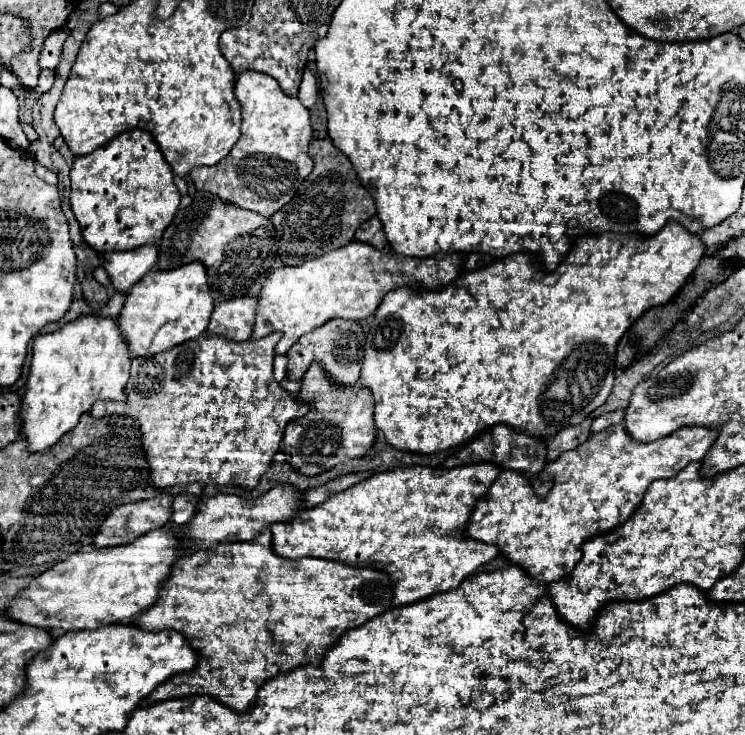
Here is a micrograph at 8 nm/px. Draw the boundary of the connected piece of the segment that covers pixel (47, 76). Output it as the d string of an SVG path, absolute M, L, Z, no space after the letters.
M44 69L44 71L40 73L38 85L36 85L32 91L38 91L38 93L46 93L46 91L52 87L52 81L54 81L54 71L48 71L48 69Z

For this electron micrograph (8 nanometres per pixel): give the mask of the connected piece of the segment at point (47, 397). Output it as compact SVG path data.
M82 315L64 327L38 335L32 345L32 365L30 365L30 377L28 387L22 397L22 433L28 439L30 451L44 451L58 443L58 439L72 431L78 425L78 419L82 413L90 411L90 407L100 399L112 399L112 401L124 401L124 385L130 375L130 361L132 353L126 345L126 339L118 327L118 321L112 317L102 315Z

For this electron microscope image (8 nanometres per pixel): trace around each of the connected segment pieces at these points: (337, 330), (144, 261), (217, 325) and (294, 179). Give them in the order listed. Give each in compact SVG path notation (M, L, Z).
M330 319L322 327L302 335L294 347L288 351L288 377L298 379L306 373L312 361L320 361L328 375L336 375L336 381L342 385L354 385L360 379L362 359L364 359L366 333L358 321L346 319Z
M142 245L130 251L110 251L104 255L104 269L110 275L116 291L128 291L156 265L156 259L156 245Z
M238 297L214 307L208 335L224 335L234 341L246 341L252 335L258 311L258 297Z
M258 71L240 73L234 95L242 105L242 135L238 143L220 163L194 167L190 177L198 191L210 191L270 219L294 197L300 183L314 169L314 161L308 155L312 141L310 111L298 97L286 95L276 79Z

